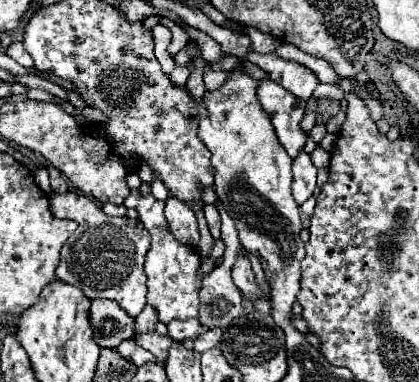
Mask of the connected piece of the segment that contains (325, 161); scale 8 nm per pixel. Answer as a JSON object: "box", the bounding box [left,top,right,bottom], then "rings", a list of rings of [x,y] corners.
{"box":[310,146,330,168],"rings":[[[316,146],[316,150],[312,152],[310,160],[312,160],[312,164],[314,164],[316,168],[326,168],[326,166],[330,164],[330,154],[328,154],[324,148]]]}

